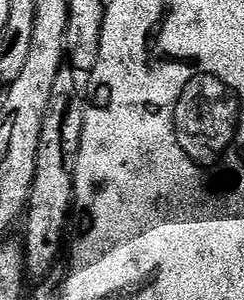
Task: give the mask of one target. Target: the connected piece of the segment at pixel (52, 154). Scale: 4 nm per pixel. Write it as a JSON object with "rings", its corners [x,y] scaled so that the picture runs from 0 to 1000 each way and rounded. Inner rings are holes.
{"rings":[[[266,223],[234,250],[234,277],[217,277],[217,307],[201,313],[201,357],[184,370],[184,397],[168,410],[168,463],[143,547],[143,593],[127,613],[127,653],[111,663],[102,740],[111,767],[94,777],[86,827],[102,897],[115,913],[176,923],[225,883],[242,857],[242,813],[258,803],[258,773],[275,763],[275,707],[299,697],[307,663],[307,547],[332,503],[332,450],[340,447],[340,367],[348,323],[324,313],[316,247],[303,230]]]}

